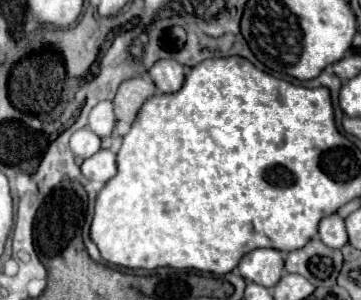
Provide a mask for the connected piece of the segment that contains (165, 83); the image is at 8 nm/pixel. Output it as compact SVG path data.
M161 59L149 69L149 77L153 79L157 91L177 91L177 87L181 87L181 79L185 79L185 67L175 59Z

